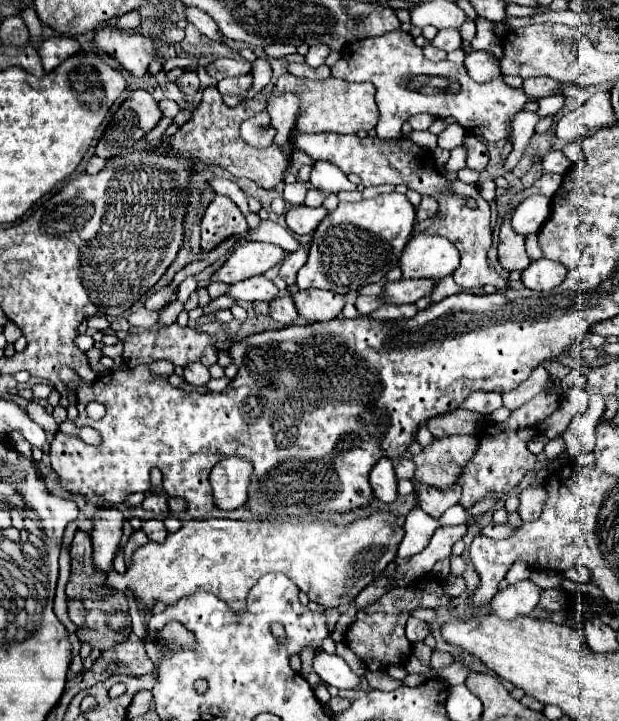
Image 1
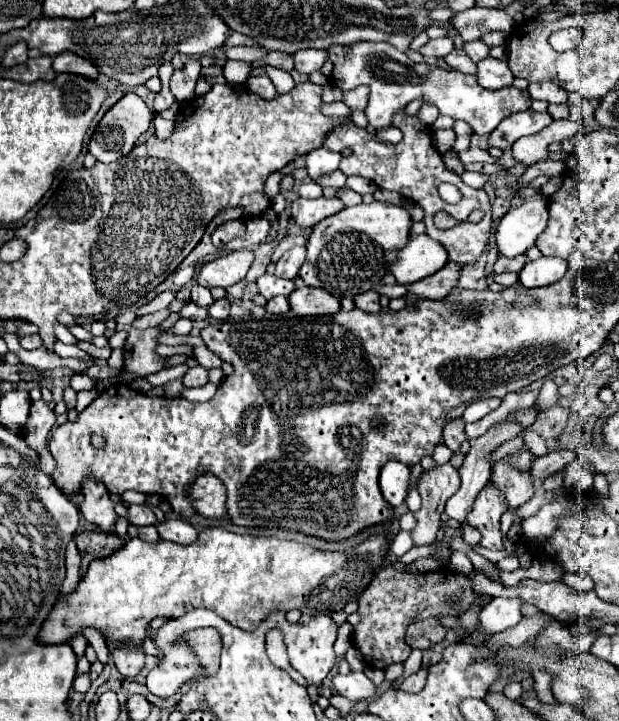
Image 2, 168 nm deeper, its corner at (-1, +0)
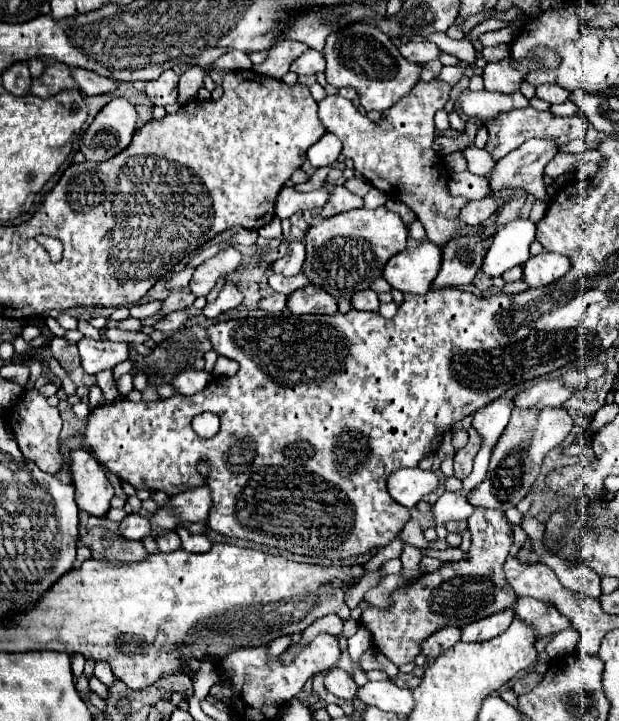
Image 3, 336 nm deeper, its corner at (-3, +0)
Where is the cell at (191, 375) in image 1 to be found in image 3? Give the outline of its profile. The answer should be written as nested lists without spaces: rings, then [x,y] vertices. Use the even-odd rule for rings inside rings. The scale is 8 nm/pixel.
[[[185,370],[173,380],[173,386],[179,394],[191,396],[191,394],[201,392],[209,384],[207,376],[209,376],[209,372],[205,372],[205,370]]]

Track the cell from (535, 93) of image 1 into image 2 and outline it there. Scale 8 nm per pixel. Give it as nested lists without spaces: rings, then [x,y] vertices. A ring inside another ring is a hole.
[[[535,82],[529,84],[529,94],[533,100],[545,100],[549,104],[563,104],[567,102],[567,92],[553,82]]]

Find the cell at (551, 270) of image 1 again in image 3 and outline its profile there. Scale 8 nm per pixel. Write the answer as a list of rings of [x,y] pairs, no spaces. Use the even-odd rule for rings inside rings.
[[[541,252],[539,256],[531,256],[523,266],[523,280],[529,288],[547,286],[559,280],[569,270],[569,260],[561,254]]]

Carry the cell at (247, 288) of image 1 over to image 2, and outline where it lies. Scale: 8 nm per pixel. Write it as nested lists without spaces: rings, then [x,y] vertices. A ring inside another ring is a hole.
[[[263,274],[257,280],[257,286],[259,286],[259,294],[263,294],[267,300],[277,296],[277,294],[289,296],[295,290],[295,282],[293,280],[283,280],[283,278],[277,278],[273,274]]]

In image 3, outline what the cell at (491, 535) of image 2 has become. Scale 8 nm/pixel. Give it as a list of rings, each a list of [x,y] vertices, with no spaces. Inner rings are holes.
[[[477,506],[467,522],[471,532],[469,560],[445,562],[439,570],[419,576],[407,588],[395,588],[391,592],[393,604],[389,608],[367,606],[363,610],[361,622],[365,624],[365,628],[371,630],[373,646],[395,666],[413,662],[415,656],[421,652],[421,640],[435,632],[435,628],[461,628],[515,604],[515,592],[503,576],[503,564],[513,544],[505,512]]]

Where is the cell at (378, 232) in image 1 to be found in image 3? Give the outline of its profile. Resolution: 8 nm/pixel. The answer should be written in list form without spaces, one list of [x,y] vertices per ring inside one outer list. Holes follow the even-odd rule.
[[[385,206],[375,210],[349,210],[315,222],[305,234],[307,258],[303,274],[313,286],[331,292],[335,298],[351,298],[355,290],[367,290],[373,280],[383,276],[383,268],[389,258],[407,248],[407,234],[409,230],[401,216]]]

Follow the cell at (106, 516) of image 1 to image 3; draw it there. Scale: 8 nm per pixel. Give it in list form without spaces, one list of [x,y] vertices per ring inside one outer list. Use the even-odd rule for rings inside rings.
[[[85,450],[71,452],[71,474],[75,474],[77,506],[91,516],[103,518],[109,512],[113,498],[113,486],[105,476],[105,470]]]

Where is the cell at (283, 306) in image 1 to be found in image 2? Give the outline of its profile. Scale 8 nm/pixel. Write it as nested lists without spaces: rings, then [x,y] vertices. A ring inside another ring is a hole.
[[[275,296],[271,298],[267,304],[265,304],[265,310],[267,312],[273,312],[273,314],[285,314],[289,310],[289,300],[287,296]]]

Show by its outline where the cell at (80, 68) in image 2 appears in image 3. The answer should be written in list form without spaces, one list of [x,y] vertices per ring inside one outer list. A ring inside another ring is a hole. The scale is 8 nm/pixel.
[[[71,68],[71,76],[77,82],[77,86],[81,88],[83,94],[93,96],[93,94],[107,94],[111,90],[117,88],[117,82],[111,78],[103,78],[91,70],[83,70],[83,68]]]

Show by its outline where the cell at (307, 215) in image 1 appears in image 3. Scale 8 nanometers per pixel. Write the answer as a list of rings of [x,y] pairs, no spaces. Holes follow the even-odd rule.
[[[335,186],[335,192],[327,200],[327,204],[321,208],[319,218],[331,218],[335,214],[341,214],[353,208],[361,208],[361,206],[363,206],[363,198],[353,196],[345,186]]]

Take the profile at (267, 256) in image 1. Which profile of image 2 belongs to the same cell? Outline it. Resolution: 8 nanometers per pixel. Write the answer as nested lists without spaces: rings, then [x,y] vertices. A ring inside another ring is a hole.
[[[251,250],[231,252],[231,254],[223,256],[223,258],[207,262],[199,270],[195,282],[199,286],[205,286],[205,288],[213,288],[213,286],[229,288],[235,282],[239,282],[239,280],[245,278],[251,262],[253,262],[253,252]]]

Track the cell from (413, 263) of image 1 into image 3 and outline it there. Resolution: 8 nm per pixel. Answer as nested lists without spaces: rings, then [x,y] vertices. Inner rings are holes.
[[[423,240],[417,246],[393,256],[383,270],[383,278],[391,284],[391,288],[401,290],[403,294],[425,294],[431,290],[431,282],[435,280],[439,268],[441,250],[429,240]]]

